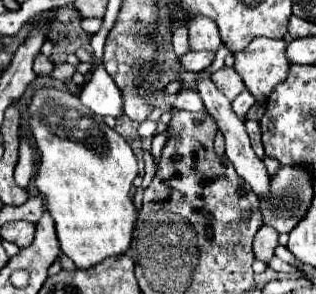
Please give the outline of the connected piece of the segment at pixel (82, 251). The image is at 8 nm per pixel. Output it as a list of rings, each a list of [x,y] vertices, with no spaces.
[[[40,87],[34,91],[28,105],[28,115],[30,135],[40,155],[34,183],[54,219],[60,251],[70,257],[78,269],[90,269],[108,257],[124,255],[130,247],[136,221],[130,189],[134,187],[132,181],[138,175],[138,161],[126,139],[110,129],[100,115],[84,107],[78,97],[54,87]]]

